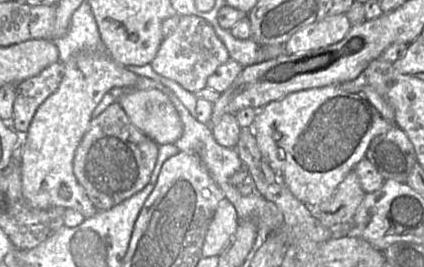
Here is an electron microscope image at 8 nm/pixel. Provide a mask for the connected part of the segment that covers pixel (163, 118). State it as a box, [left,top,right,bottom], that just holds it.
[117,89,183,145]

